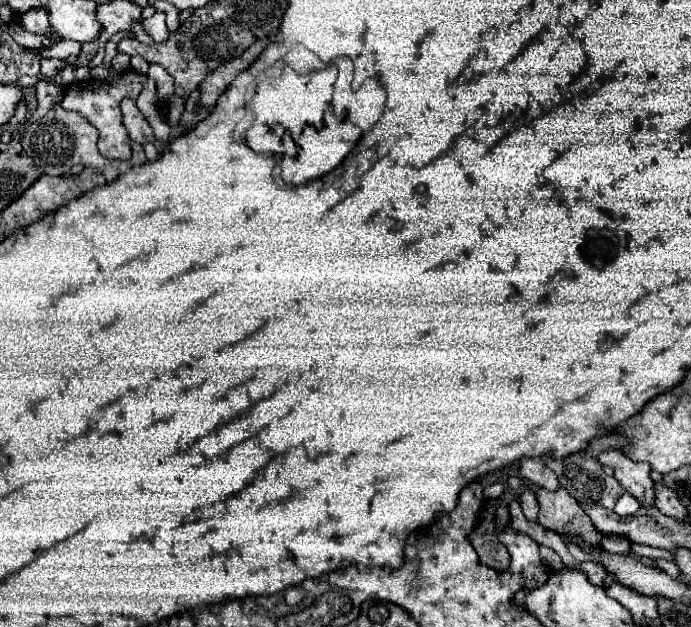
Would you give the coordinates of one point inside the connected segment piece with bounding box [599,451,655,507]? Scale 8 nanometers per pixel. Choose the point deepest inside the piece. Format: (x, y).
(634, 477)

